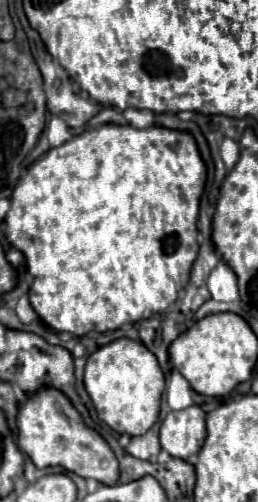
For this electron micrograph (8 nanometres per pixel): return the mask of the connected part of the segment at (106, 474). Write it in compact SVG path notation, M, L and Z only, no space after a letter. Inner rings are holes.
M42 389L38 397L28 397L18 411L18 447L32 459L38 469L62 467L84 479L96 479L104 485L120 481L118 461L108 443L82 423L80 413L56 389Z

